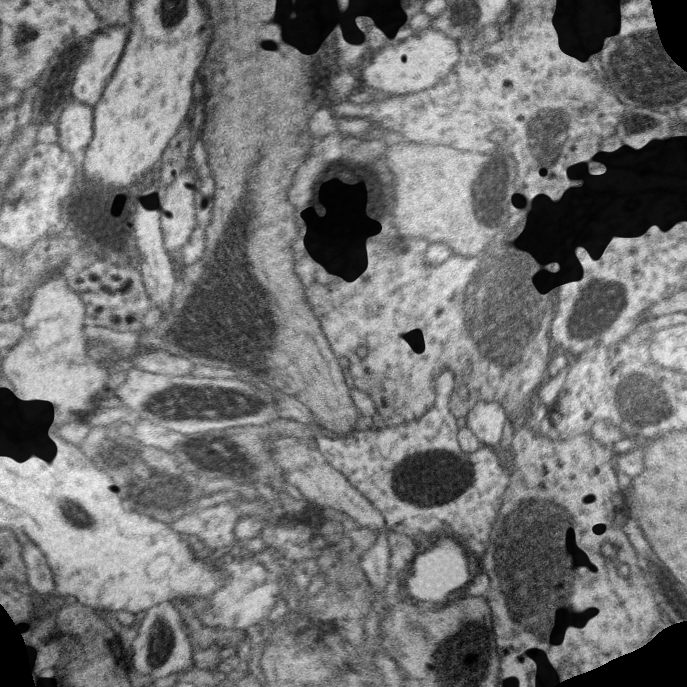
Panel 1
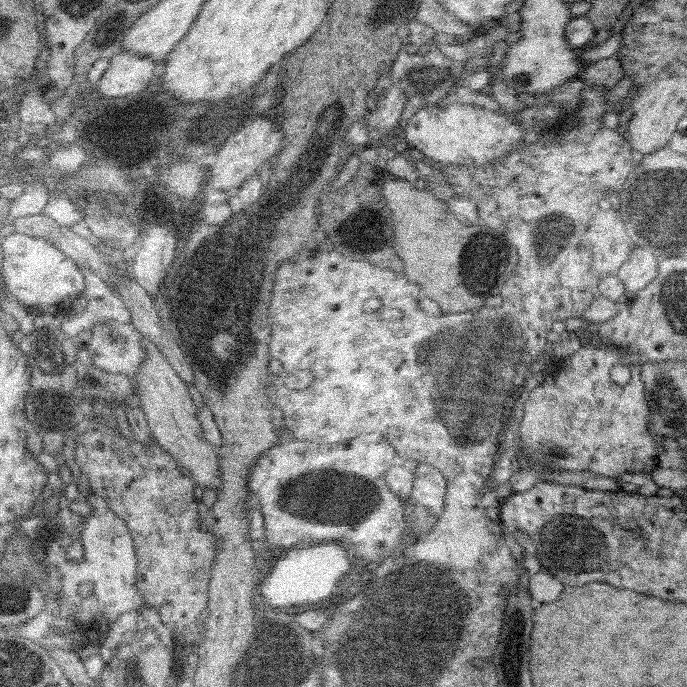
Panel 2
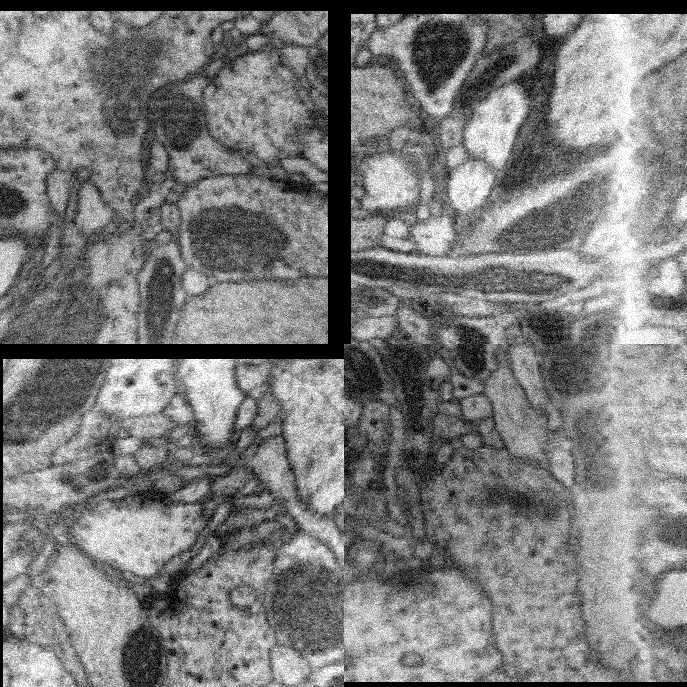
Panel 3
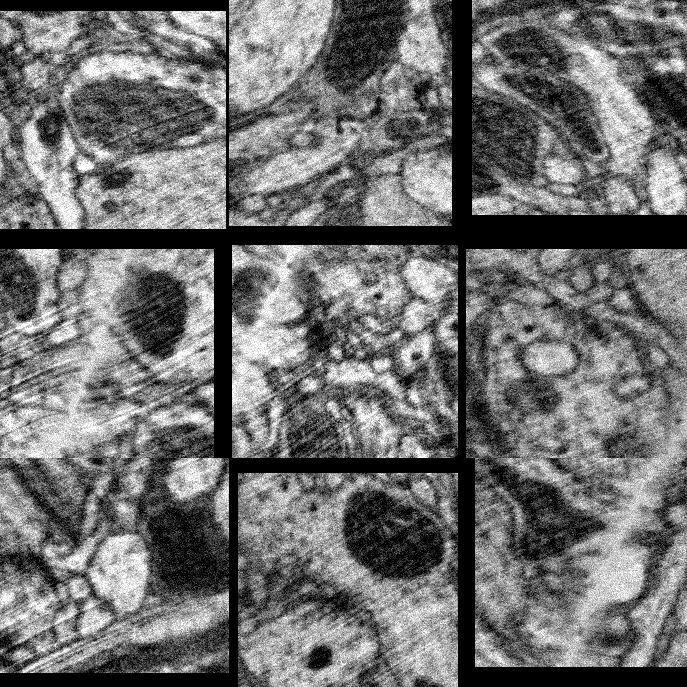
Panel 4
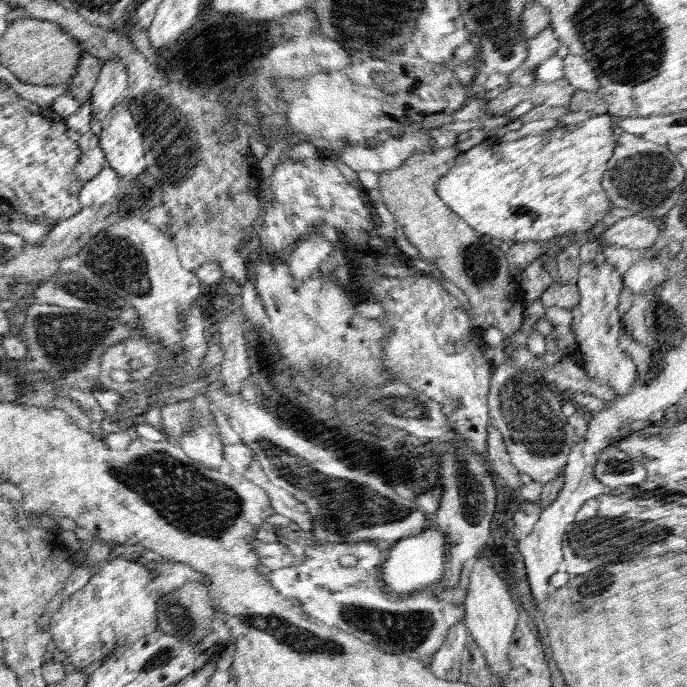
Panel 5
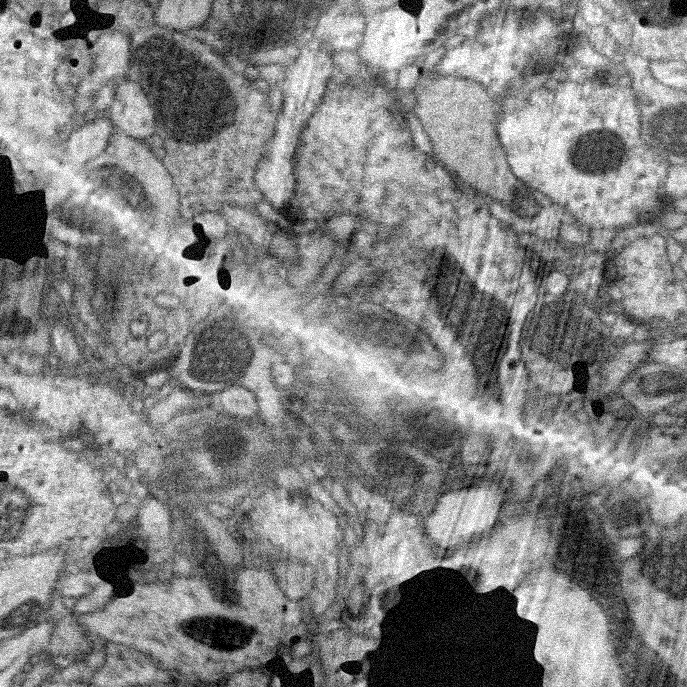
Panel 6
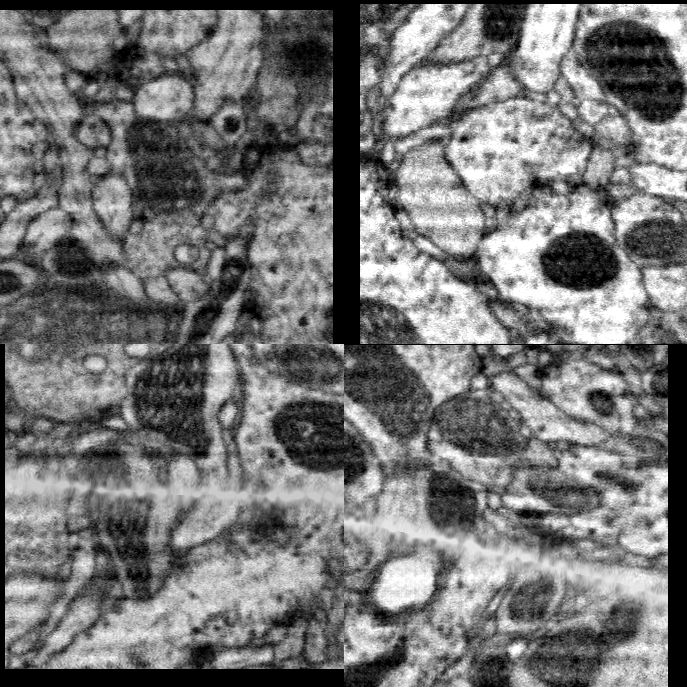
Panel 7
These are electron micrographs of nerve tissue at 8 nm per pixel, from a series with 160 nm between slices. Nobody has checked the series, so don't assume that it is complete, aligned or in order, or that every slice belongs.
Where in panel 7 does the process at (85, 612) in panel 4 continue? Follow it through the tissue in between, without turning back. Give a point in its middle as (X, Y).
(47, 231)

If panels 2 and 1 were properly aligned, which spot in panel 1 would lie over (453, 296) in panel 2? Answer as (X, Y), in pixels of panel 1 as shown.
(472, 228)

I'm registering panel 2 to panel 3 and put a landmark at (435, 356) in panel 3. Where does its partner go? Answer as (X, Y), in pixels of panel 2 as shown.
(73, 280)

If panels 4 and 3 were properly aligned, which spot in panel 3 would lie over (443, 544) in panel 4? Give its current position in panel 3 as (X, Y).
(571, 514)

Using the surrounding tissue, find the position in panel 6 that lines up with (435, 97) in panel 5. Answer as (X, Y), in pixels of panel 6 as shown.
(476, 9)

